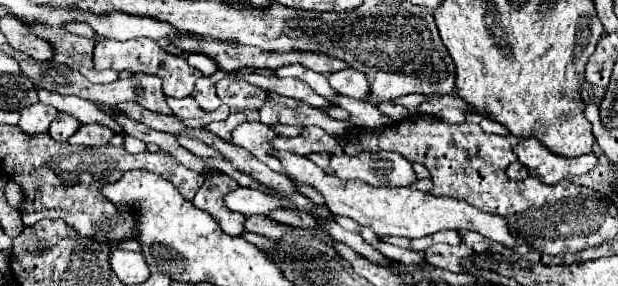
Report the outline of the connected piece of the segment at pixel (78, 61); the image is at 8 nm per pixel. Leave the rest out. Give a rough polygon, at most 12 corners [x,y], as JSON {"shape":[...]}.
{"shape":[[25,24],[55,46],[59,64],[67,64],[91,82],[117,80],[115,70],[93,68],[89,38],[43,24]]}

